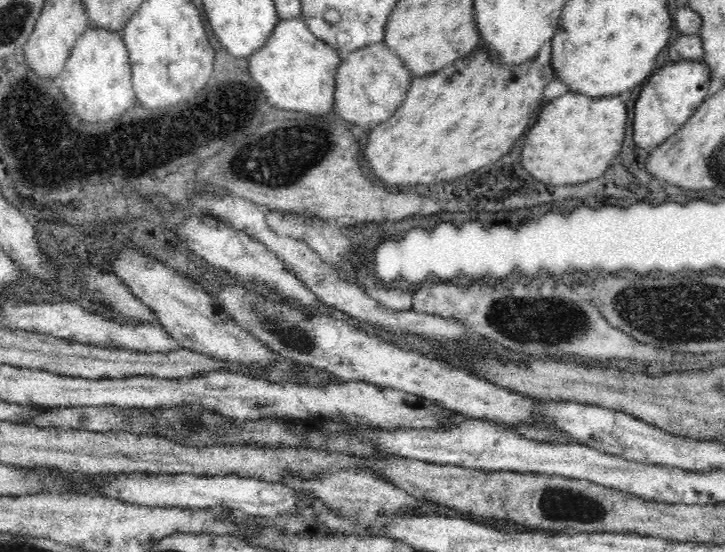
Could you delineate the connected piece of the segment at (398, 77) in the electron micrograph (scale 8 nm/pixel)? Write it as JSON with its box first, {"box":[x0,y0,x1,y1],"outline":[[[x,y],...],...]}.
{"box":[332,42,412,126],"outline":[[[382,42],[343,54],[334,80],[332,113],[348,123],[364,126],[386,120],[400,106],[412,78],[401,60]]]}

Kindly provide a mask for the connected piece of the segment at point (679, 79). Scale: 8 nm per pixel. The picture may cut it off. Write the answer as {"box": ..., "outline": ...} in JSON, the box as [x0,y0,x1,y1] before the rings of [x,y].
{"box":[633,61,709,148],"outline":[[[701,61],[667,63],[653,72],[643,83],[635,100],[633,141],[638,148],[653,148],[672,136],[706,100],[709,70]]]}

